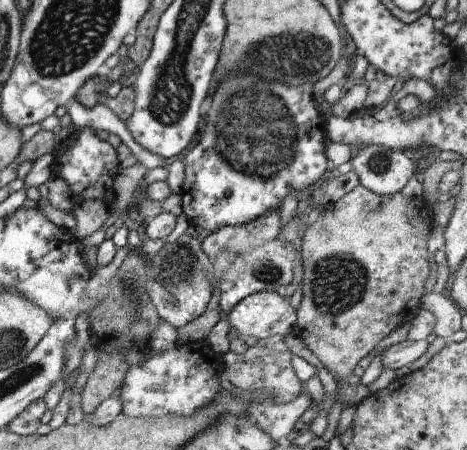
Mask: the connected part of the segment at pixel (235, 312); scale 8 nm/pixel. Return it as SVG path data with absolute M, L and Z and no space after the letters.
M257 291L241 299L221 317L229 328L235 329L239 338L251 337L261 341L275 334L285 336L296 323L296 310L291 299L277 291Z

